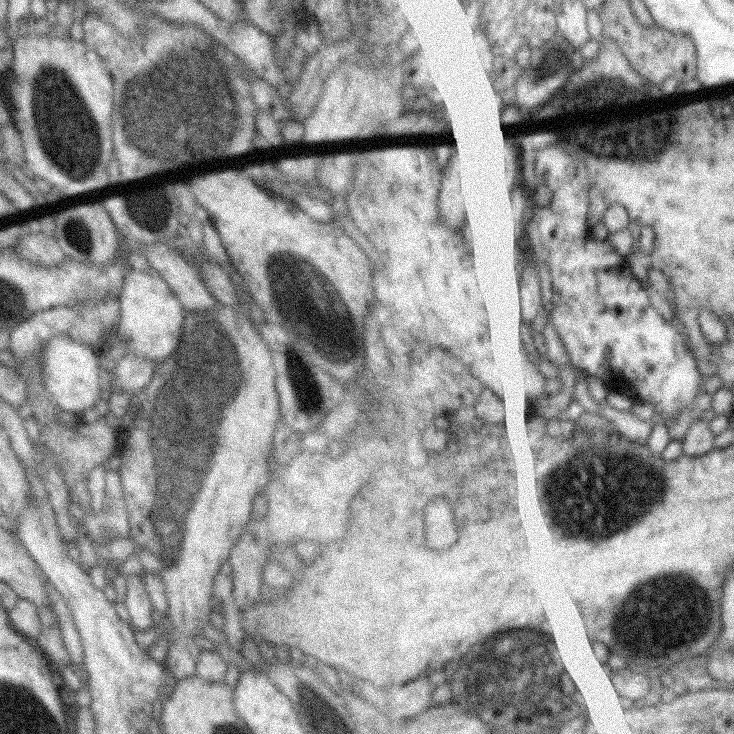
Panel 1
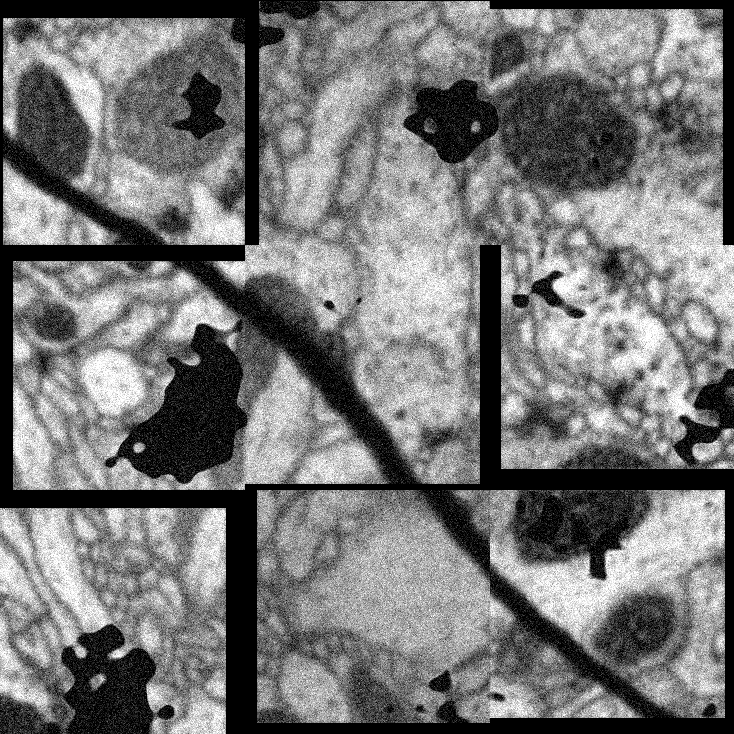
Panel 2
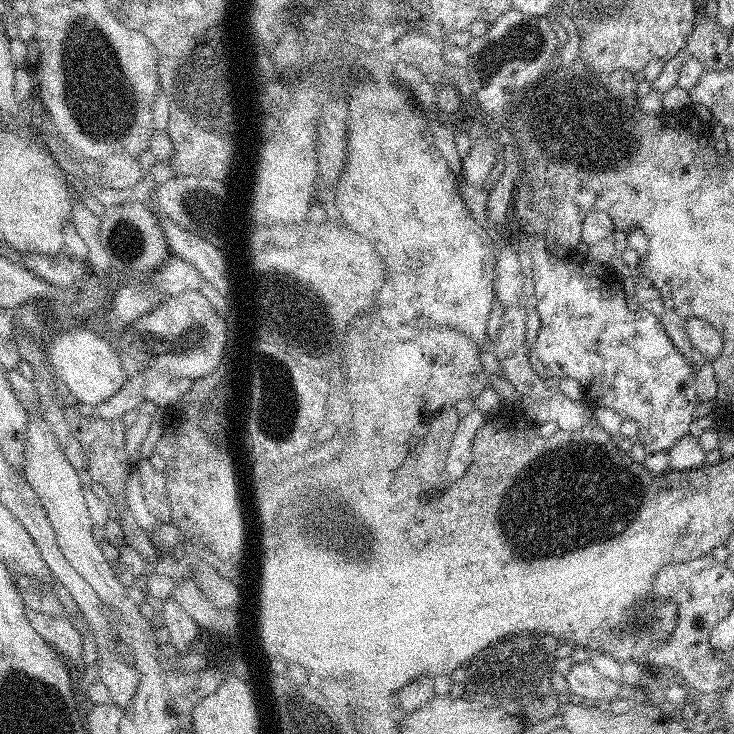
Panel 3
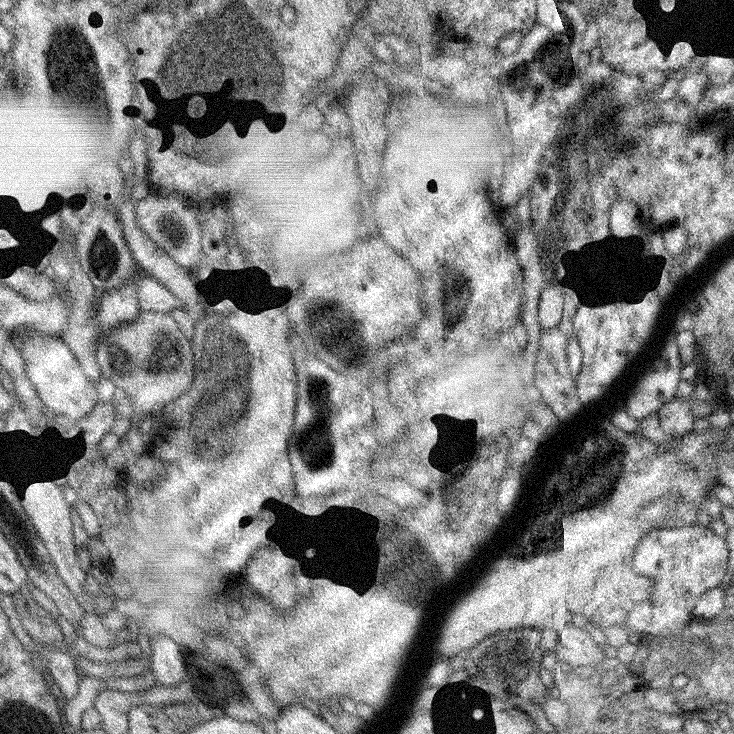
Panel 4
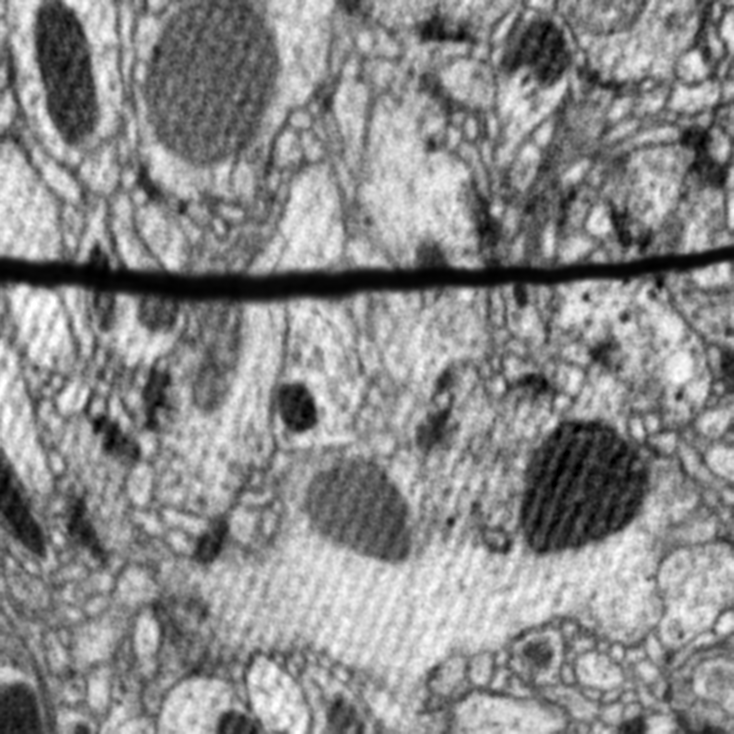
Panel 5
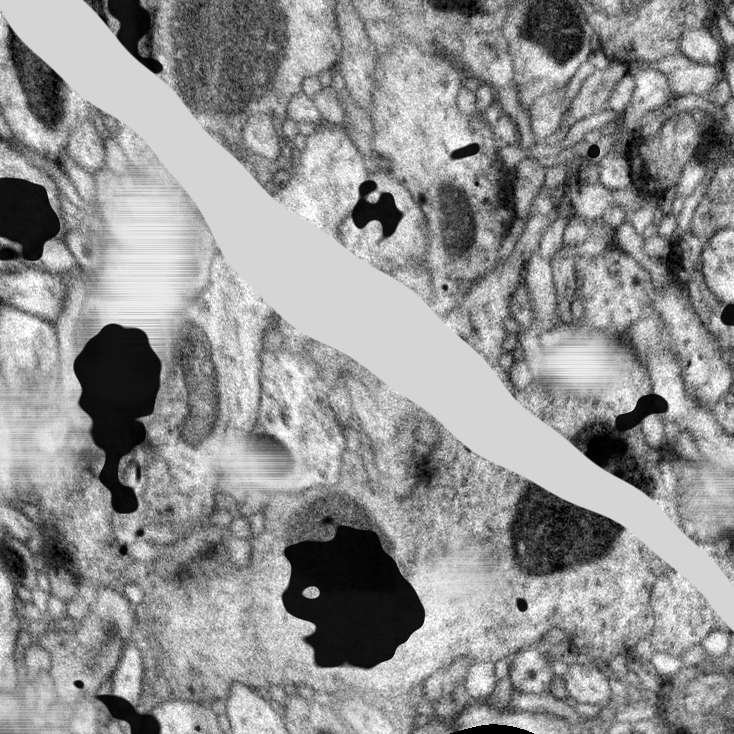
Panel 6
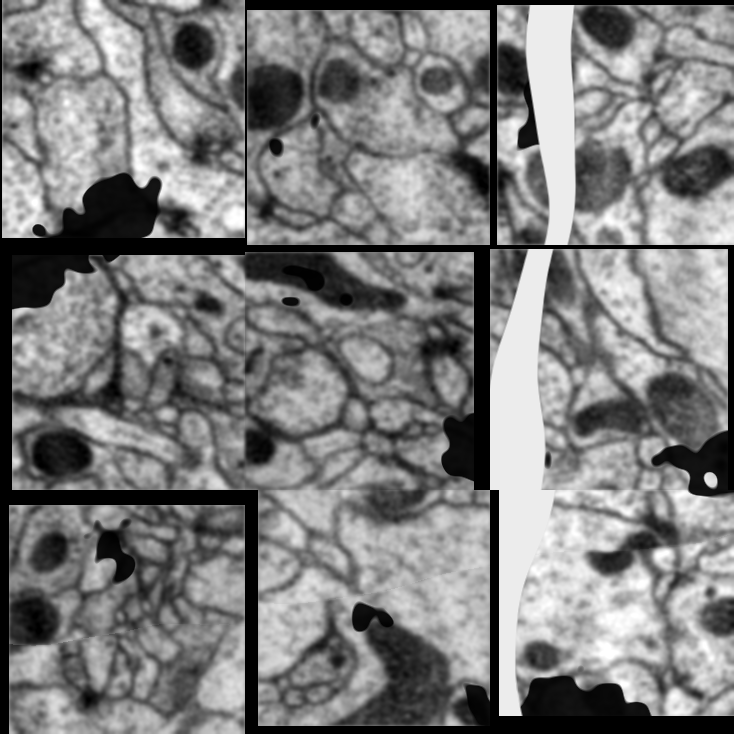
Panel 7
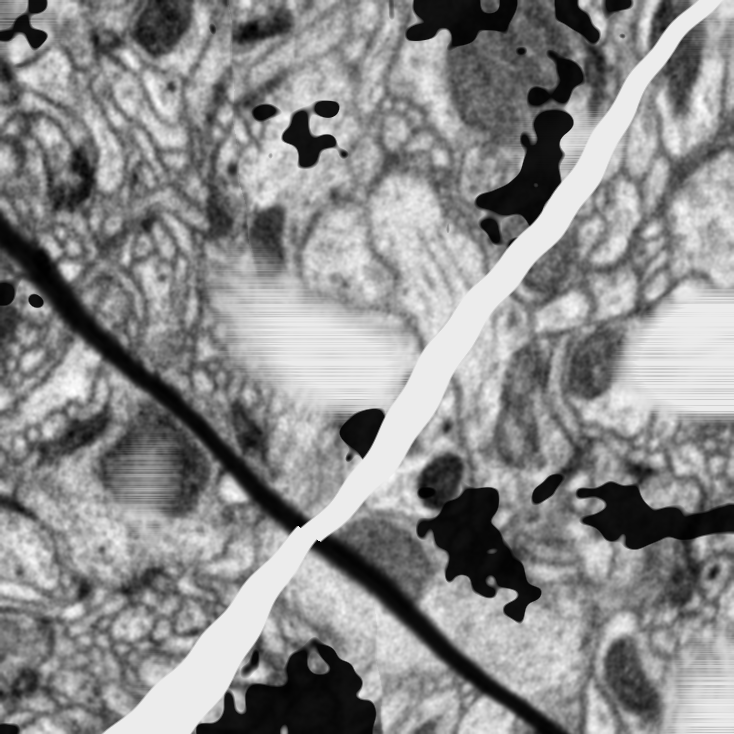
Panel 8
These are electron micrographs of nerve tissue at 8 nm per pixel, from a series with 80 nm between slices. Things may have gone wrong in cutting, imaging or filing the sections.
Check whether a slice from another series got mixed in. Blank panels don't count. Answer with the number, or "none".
7

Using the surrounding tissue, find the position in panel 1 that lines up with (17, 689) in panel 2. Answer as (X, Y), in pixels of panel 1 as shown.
(11, 664)

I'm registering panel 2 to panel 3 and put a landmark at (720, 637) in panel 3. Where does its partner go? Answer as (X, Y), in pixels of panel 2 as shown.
(718, 640)

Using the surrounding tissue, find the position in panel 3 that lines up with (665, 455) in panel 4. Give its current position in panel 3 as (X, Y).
(680, 489)

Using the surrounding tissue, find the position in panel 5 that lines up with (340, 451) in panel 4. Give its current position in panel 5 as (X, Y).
(325, 404)

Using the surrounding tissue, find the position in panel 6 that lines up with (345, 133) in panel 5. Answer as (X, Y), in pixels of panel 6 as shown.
(359, 97)

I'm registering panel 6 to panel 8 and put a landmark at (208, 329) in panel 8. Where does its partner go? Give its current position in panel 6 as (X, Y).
(514, 315)

